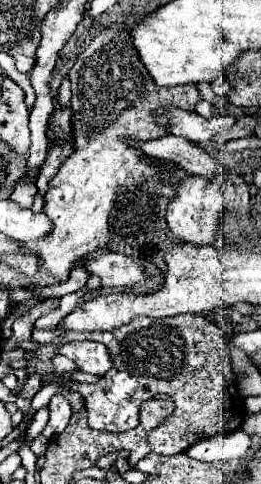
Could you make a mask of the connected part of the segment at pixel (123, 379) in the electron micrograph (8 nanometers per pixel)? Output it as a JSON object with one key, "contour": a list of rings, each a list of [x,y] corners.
{"contour":[[[176,315],[176,317],[164,317],[164,319],[152,319],[152,317],[136,317],[132,323],[118,327],[116,331],[104,331],[104,333],[74,333],[66,329],[34,329],[32,341],[36,343],[50,343],[54,339],[60,341],[100,341],[108,347],[112,355],[112,369],[92,385],[74,385],[76,391],[86,401],[88,409],[88,425],[92,429],[102,431],[128,431],[138,425],[138,409],[140,403],[146,399],[152,399],[156,393],[166,393],[174,401],[174,413],[154,431],[148,433],[148,441],[154,453],[160,455],[174,455],[180,451],[186,451],[192,443],[236,431],[244,421],[244,399],[238,393],[232,365],[230,365],[230,345],[224,341],[220,327],[212,323],[206,315]]]}

